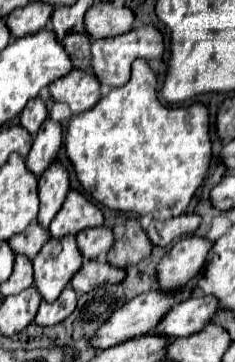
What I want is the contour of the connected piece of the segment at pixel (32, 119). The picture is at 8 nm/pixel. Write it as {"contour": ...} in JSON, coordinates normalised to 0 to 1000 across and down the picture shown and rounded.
{"contour":[[[145,268],[145,279],[119,279],[111,301],[85,318],[85,345],[128,362],[128,373],[153,373],[170,345],[196,334],[204,301],[170,268]]]}

